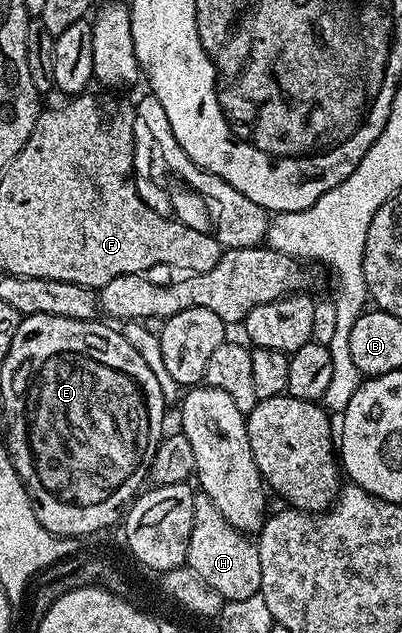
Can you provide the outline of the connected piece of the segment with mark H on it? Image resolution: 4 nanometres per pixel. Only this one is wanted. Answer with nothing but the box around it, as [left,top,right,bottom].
[185,494,262,601]

